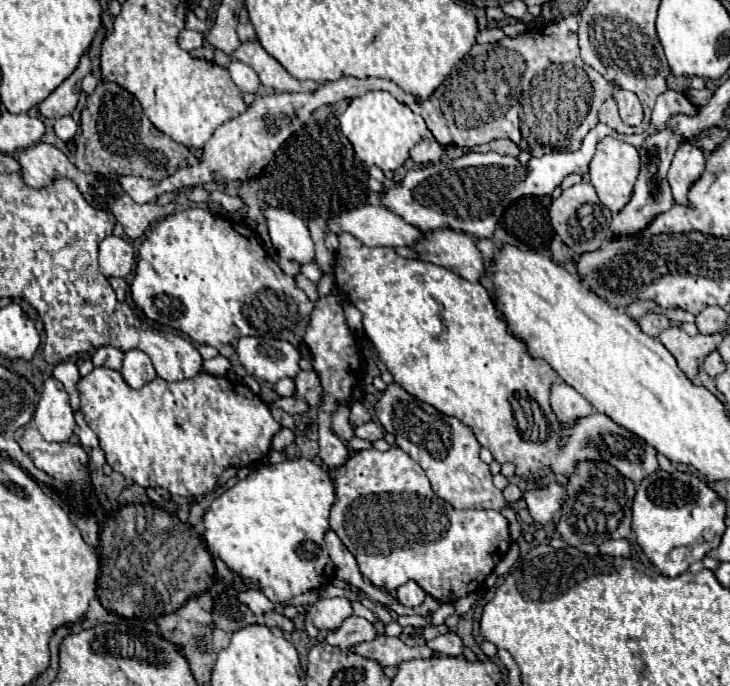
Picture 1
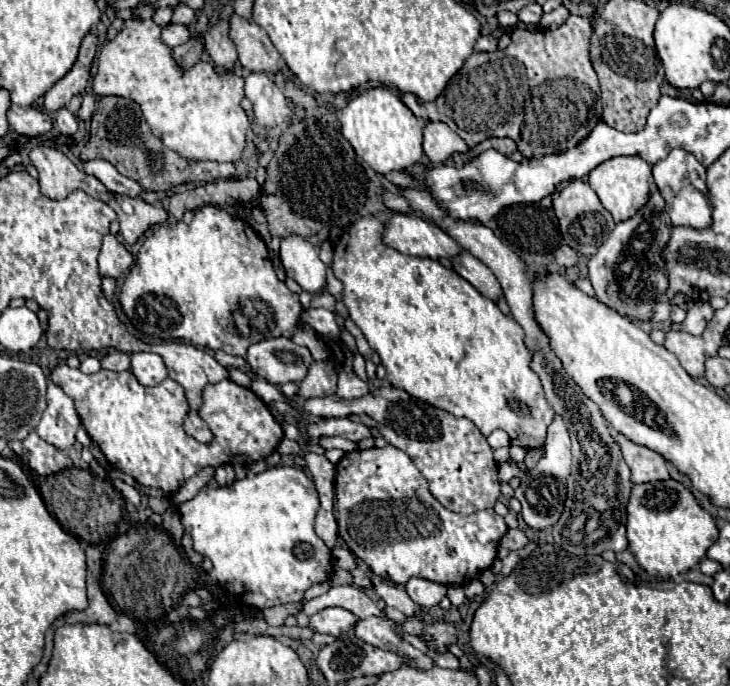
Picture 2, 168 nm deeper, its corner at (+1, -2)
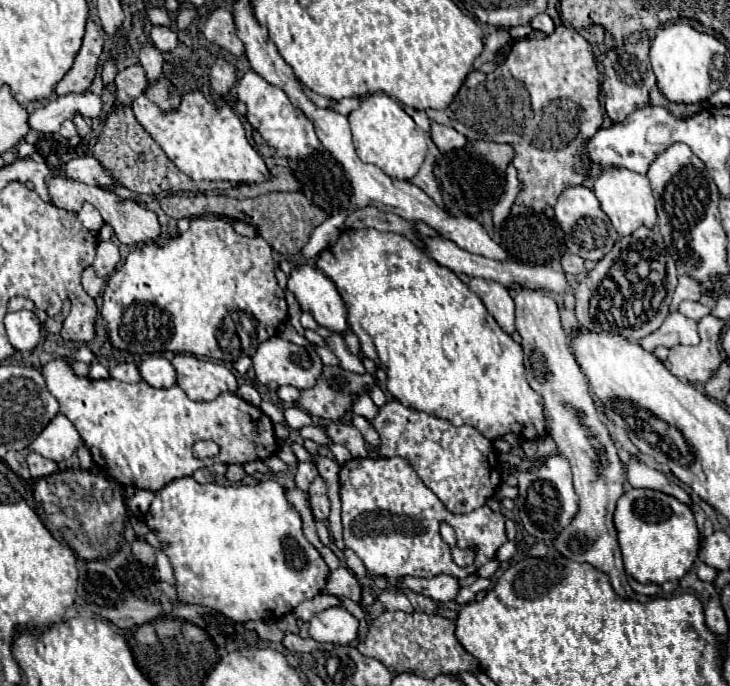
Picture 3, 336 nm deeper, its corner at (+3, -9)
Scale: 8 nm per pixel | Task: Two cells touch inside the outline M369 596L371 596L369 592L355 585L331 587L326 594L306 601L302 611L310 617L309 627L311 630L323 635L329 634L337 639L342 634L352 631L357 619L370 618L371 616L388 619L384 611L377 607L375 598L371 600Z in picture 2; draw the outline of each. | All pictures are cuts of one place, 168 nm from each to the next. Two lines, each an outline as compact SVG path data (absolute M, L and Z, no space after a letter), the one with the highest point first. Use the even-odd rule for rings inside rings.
M355 585L331 587L326 594L306 601L302 611L310 617L324 608L340 607L355 614L358 619L370 618L371 616L388 619L384 611L377 607L375 598L371 600L369 596L371 596L369 592Z
M328 607L310 616L309 627L315 633L329 634L337 639L342 634L352 631L357 619L355 614L345 608Z

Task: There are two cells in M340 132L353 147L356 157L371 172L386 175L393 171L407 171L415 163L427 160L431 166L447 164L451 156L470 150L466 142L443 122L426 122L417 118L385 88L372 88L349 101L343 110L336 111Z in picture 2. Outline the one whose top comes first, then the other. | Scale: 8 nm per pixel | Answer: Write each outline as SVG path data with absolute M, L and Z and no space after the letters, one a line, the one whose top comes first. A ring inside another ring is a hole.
M372 88L349 101L343 110L336 111L340 132L353 147L356 157L371 172L386 175L393 171L407 171L407 168L424 160L422 143L426 121L417 118L399 100L399 97L385 88Z
M430 121L424 128L422 150L425 160L434 166L447 164L453 154L467 152L470 148L447 124Z

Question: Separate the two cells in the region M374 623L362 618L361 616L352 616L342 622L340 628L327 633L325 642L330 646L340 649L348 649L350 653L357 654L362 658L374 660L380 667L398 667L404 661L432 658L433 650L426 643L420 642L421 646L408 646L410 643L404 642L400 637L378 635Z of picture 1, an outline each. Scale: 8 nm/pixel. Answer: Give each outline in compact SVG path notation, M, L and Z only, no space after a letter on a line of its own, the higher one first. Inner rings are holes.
M352 616L342 622L340 628L327 633L325 642L330 646L340 649L347 649L360 642L368 642L378 637L374 623L362 618L361 616Z
M378 635L376 639L368 642L360 642L347 648L350 653L362 658L374 660L380 667L398 667L404 661L432 658L433 650L426 643L421 646L408 646L400 637Z

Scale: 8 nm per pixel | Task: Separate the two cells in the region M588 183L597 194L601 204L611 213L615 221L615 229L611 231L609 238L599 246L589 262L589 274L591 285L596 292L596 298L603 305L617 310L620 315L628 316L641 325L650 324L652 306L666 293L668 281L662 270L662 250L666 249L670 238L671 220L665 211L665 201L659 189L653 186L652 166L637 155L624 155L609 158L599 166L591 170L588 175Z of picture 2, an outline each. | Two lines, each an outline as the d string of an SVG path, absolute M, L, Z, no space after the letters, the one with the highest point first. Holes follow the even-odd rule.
M624 155L609 158L591 170L588 183L597 194L601 204L611 213L616 222L627 220L646 204L650 188L653 186L652 166L637 155Z
M652 186L646 204L631 218L616 222L609 238L586 260L589 262L586 277L590 279L599 302L641 325L645 325L643 322L650 324L652 306L666 293L668 285L662 270L662 250L666 249L671 227L664 198L659 189Z

